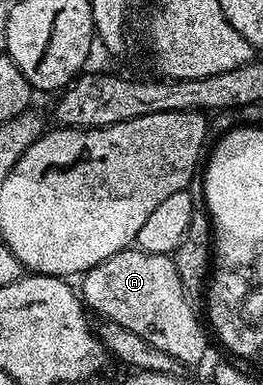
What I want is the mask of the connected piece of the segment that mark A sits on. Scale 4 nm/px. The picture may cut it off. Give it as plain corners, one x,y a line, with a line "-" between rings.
128,247
122,249
117,255
97,263
97,267
82,274
82,281
81,297
92,314
99,313
95,315
113,323
121,323
121,327
129,327
129,331
141,335
145,343
153,343
153,347
173,355
173,359
177,359
184,366
195,365
206,355
208,334
205,332
204,322
200,318
200,322
195,318
196,306
191,305
189,299
186,298
178,278
177,267
174,266
168,254
146,253
138,247

